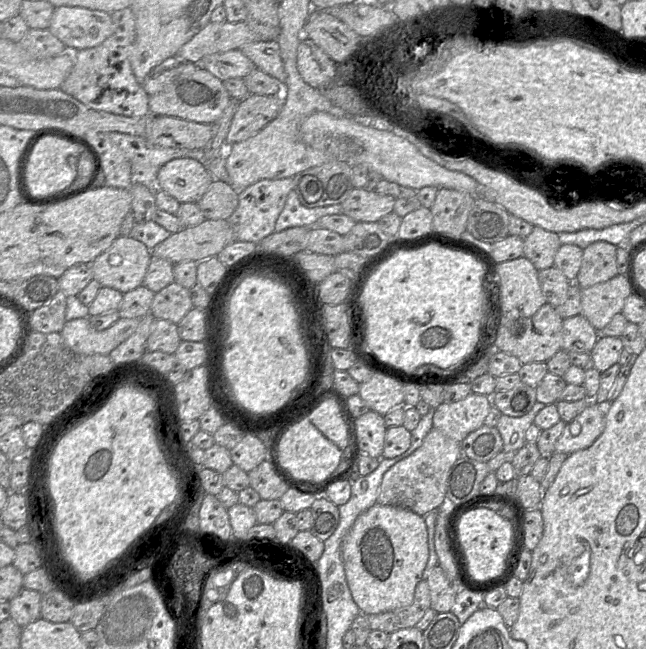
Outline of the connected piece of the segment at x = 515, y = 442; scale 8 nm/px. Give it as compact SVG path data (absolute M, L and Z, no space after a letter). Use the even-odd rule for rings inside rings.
M536 401L531 410L520 417L501 415L496 428L503 440L502 451L516 452L524 446L526 430L534 423L535 416L545 405L547 404Z

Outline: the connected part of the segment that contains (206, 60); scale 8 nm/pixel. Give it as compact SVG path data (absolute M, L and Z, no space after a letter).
M241 50L207 55L199 61L199 64L221 81L231 78L245 78L256 68Z

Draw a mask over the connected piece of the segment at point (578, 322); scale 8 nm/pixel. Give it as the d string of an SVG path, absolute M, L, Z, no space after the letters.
M581 314L563 319L562 349L590 353L599 338L599 332Z

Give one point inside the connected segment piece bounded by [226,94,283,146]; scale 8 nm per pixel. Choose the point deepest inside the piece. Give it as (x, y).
(253, 113)

